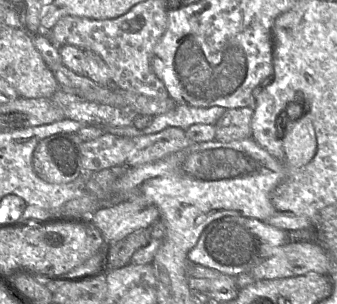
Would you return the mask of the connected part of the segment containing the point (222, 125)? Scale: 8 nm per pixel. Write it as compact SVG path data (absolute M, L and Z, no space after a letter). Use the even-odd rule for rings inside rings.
M252 106L226 110L214 124L216 129L215 140L231 142L251 137L253 114Z

